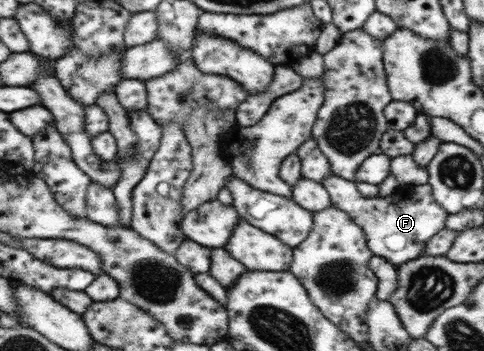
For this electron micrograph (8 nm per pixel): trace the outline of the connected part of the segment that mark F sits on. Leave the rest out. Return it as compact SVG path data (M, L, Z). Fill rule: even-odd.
M333 174L328 175L321 184L329 193L333 205L348 213L352 221L362 227L373 255L384 257L396 267L422 256L427 241L445 228L446 218L449 217L449 213L434 201L431 185L428 184L422 184L418 189L408 189L402 199L390 194L388 199L364 199L355 181L347 181Z

